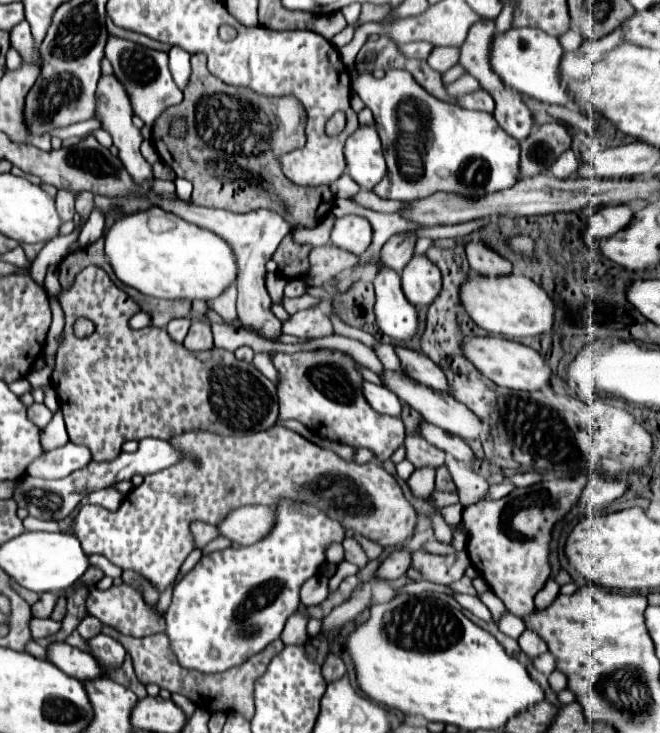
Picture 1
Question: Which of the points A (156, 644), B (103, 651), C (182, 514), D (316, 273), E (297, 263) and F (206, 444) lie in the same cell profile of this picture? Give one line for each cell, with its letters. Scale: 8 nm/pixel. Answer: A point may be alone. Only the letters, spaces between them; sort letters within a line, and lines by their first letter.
A
B
C F
D
E

